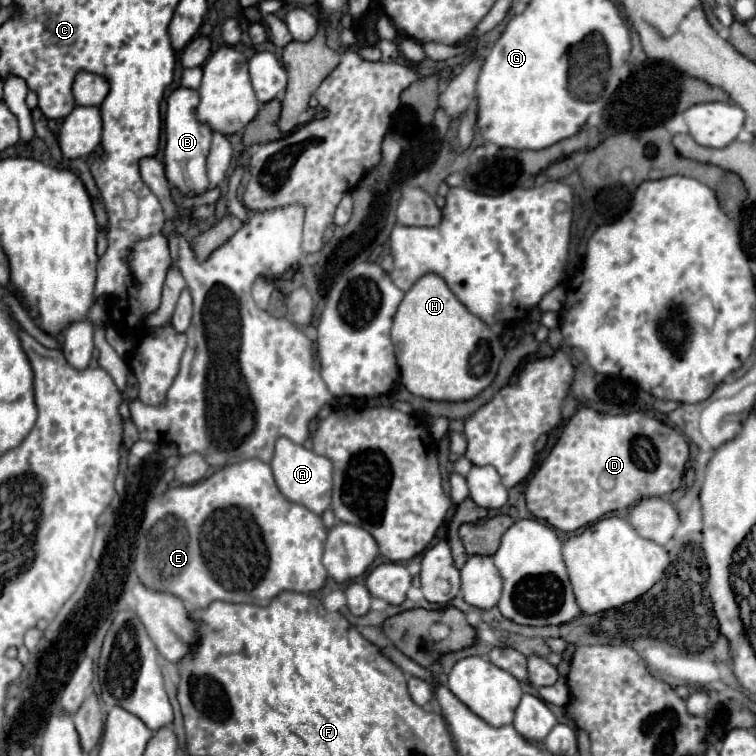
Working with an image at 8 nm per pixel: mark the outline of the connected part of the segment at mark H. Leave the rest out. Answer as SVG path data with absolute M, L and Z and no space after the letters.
M424 274L402 298L392 324L402 384L428 400L470 400L494 380L504 356L498 336L452 294L438 274Z

